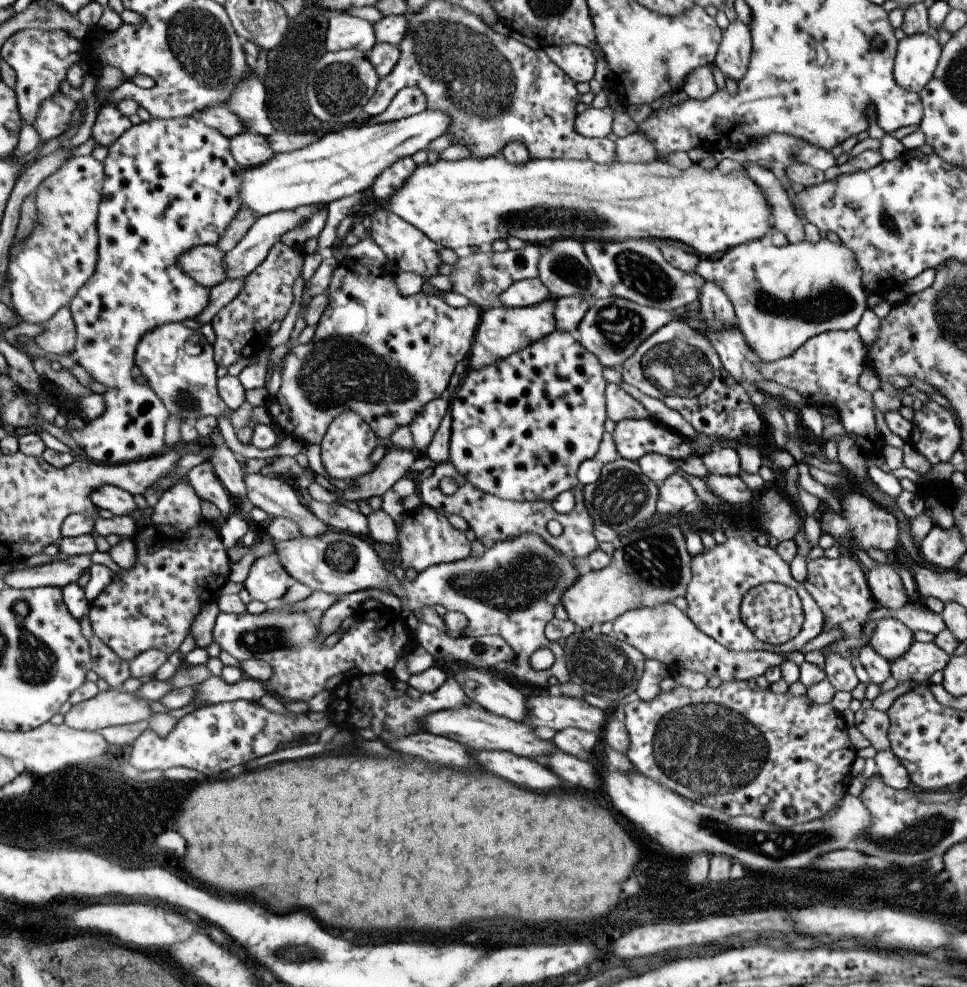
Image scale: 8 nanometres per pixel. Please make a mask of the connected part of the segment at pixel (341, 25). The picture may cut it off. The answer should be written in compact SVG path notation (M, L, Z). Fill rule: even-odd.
M347 14L330 15L325 46L330 52L357 49L367 54L376 44L374 25Z

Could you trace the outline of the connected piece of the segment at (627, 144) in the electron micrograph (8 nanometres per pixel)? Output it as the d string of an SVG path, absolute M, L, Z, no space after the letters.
M636 131L626 137L618 137L616 156L619 163L649 163L657 159L658 148L654 148L644 132Z

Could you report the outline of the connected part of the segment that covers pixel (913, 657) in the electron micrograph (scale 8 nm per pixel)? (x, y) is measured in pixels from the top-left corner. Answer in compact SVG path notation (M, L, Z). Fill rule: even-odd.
M914 640L904 656L889 662L891 676L900 684L908 684L912 690L916 686L926 685L934 672L944 670L950 662L950 657L932 642Z

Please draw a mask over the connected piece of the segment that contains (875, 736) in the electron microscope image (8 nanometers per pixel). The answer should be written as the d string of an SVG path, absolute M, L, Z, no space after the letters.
M874 708L863 709L855 712L855 726L868 738L871 746L877 751L890 750L889 741L889 716Z

